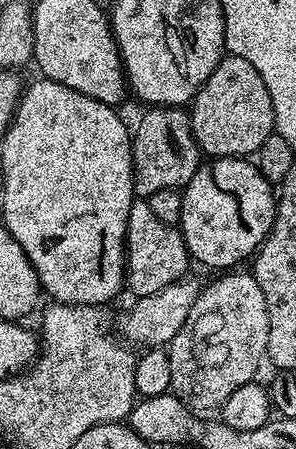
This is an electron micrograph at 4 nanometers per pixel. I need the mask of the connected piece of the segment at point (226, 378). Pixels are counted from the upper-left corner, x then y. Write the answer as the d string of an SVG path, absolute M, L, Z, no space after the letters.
M224 272L212 283L205 285L200 291L198 300L194 300L194 304L190 308L190 316L186 316L186 324L182 324L182 328L178 328L178 336L174 336L174 340L169 342L166 349L170 356L170 384L172 385L171 393L184 401L185 406L193 412L216 412L220 407L226 404L226 400L230 400L230 396L234 392L238 392L238 388L242 388L242 384L253 381L257 377L256 369L260 366L260 361L265 361L268 353L268 337L270 336L270 316L266 312L266 296L262 296L262 288L258 284L258 280L251 272L244 274L236 274L240 272Z

